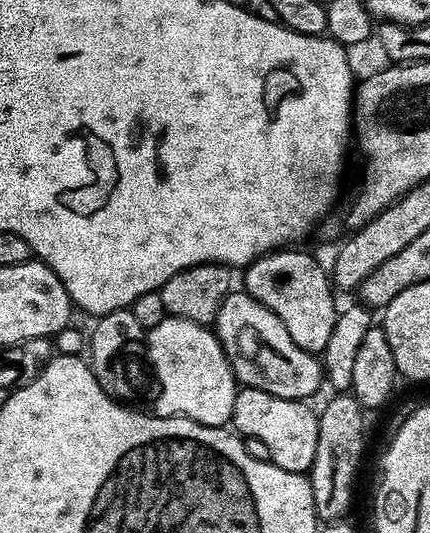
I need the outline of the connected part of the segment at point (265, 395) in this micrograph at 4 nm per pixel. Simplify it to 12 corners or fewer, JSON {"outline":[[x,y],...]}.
{"outline":[[243,385],[232,426],[270,461],[306,474],[318,414],[309,401]]}

